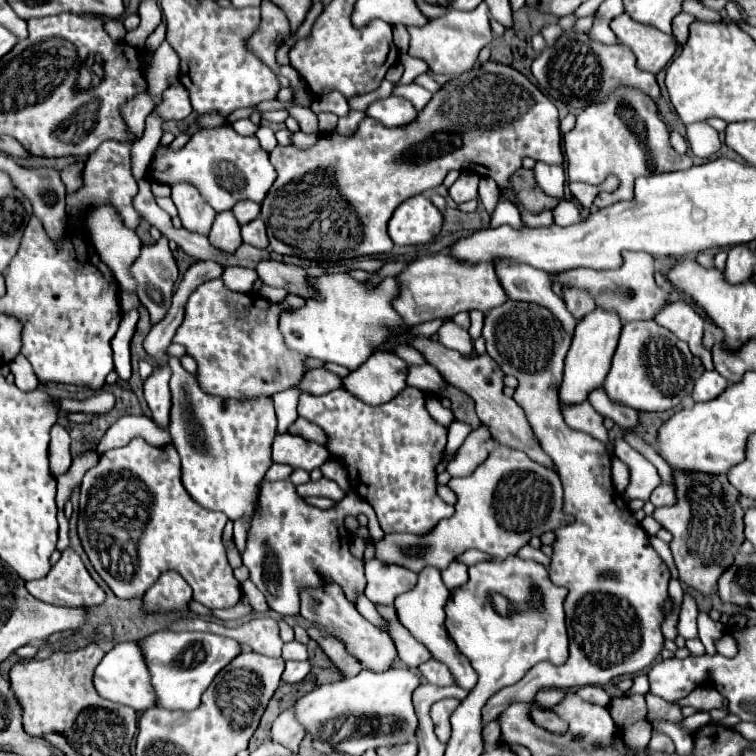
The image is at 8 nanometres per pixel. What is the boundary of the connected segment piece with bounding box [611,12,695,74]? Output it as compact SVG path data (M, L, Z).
M623 12L621 16L617 16L617 18L611 22L611 30L615 32L615 36L619 38L621 44L625 44L625 46L629 46L629 48L633 50L633 54L635 54L635 58L637 58L637 66L639 66L641 70L651 72L651 74L657 74L659 70L663 70L663 68L669 64L669 60L673 58L675 50L687 42L689 24L691 24L693 20L695 20L693 14L681 12L681 14L673 20L673 34L665 34L665 32L653 28L653 26L645 26L645 24L639 24L639 22L631 20L629 14Z

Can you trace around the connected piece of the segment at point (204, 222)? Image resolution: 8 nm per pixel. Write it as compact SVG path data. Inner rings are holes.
M173 184L171 186L171 198L179 210L179 218L183 222L183 228L197 234L209 234L209 228L215 218L215 210L203 200L203 196L197 192L191 184Z

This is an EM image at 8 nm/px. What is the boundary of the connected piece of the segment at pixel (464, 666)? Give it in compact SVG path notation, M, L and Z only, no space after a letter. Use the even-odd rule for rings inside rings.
M423 568L419 572L419 582L413 590L397 596L395 600L395 608L399 614L401 624L421 642L429 648L429 652L433 654L435 660L445 662L451 670L451 674L457 680L457 686L475 686L477 684L477 672L473 670L473 666L469 664L469 660L465 656L461 656L461 652L457 652L457 646L453 644L453 640L447 634L445 628L445 602L449 598L449 590L445 588L443 580L441 580L441 572L437 568Z

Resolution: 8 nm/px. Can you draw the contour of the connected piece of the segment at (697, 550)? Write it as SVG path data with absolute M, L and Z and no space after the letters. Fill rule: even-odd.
M673 470L673 484L677 502L673 506L655 508L653 518L673 534L669 546L681 582L703 596L711 596L717 588L719 576L725 572L725 568L733 566L733 558L745 540L739 492L733 488L733 484L729 484L727 474L709 476L707 472Z

